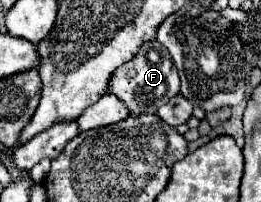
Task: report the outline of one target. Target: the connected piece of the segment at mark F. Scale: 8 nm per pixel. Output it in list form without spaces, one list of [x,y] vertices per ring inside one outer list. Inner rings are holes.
[[[157,40],[145,42],[137,56],[125,66],[121,66],[117,74],[113,74],[113,82],[109,82],[109,92],[121,98],[131,110],[131,114],[157,114],[163,104],[167,104],[173,96],[179,94],[179,74],[169,50],[165,50],[165,46],[161,46]]]

